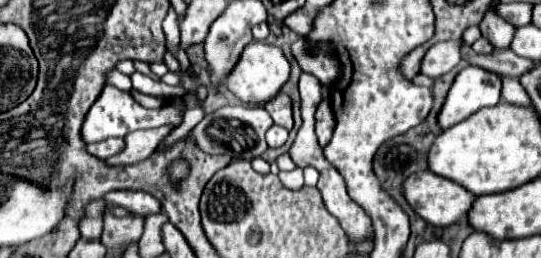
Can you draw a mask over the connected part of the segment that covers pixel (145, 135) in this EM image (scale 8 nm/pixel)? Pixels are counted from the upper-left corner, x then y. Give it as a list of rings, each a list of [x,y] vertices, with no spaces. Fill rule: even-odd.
[[[164,125],[148,130],[138,130],[129,133],[125,138],[125,149],[119,155],[105,159],[107,167],[117,165],[133,165],[147,159],[157,148],[157,145],[172,131],[172,127]]]

